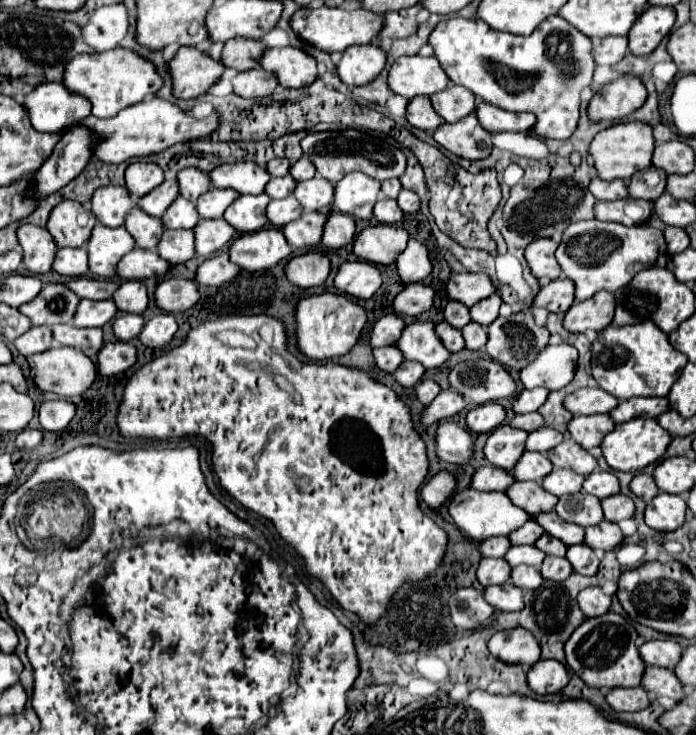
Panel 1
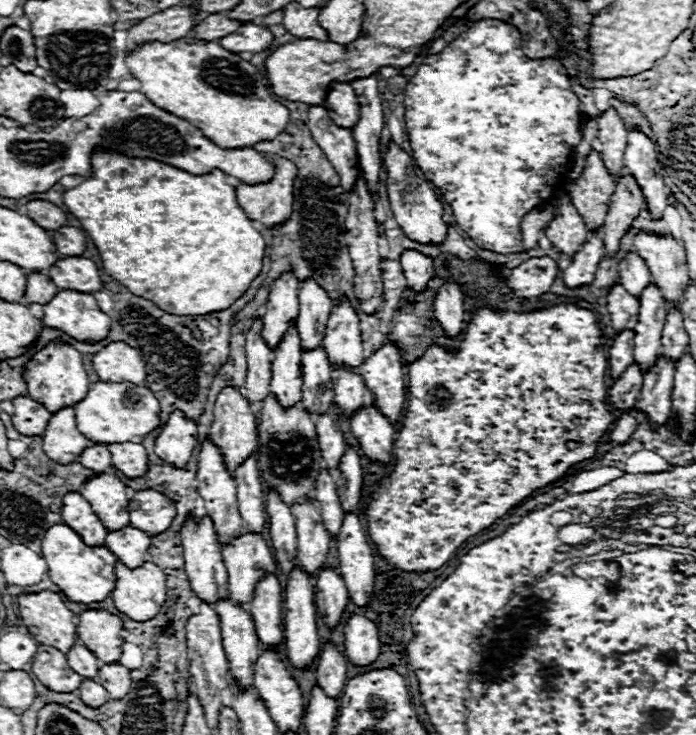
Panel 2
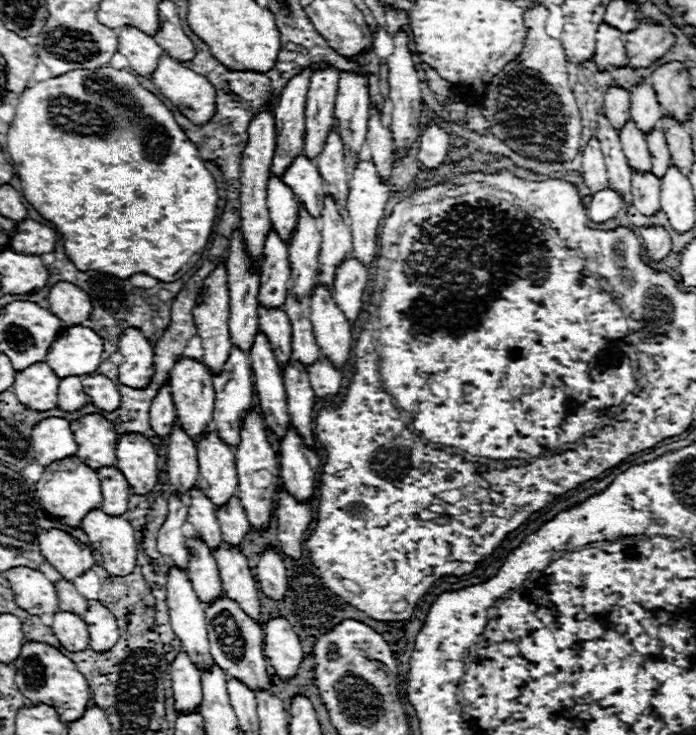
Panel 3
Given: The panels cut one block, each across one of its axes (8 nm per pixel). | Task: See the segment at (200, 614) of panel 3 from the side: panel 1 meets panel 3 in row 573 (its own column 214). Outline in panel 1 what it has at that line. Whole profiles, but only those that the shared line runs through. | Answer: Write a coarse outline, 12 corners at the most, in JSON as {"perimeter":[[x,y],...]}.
{"perimeter":[[254,162],[214,168],[216,188],[262,194],[270,172]]}

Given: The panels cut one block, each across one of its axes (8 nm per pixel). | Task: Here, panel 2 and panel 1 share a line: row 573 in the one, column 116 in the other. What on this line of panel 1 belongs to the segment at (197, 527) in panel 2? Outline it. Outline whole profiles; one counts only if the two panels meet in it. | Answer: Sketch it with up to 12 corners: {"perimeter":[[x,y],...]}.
{"perimeter":[[102,186],[92,196],[98,222],[116,228],[136,206],[124,186]]}

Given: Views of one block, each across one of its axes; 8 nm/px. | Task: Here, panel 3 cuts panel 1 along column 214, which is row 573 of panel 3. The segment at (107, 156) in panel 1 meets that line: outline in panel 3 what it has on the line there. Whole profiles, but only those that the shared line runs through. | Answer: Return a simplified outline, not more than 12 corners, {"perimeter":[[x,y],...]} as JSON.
{"perimeter":[[96,508],[80,526],[110,574],[132,574],[136,538],[128,520]]}

